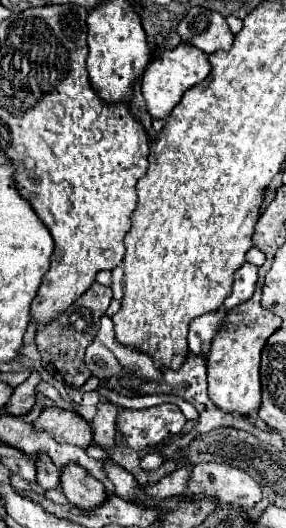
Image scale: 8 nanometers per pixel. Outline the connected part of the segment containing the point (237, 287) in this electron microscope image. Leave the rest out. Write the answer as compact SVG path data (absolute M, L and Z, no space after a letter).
M245 263L237 273L235 281L232 284L231 295L224 300L224 307L232 309L233 307L251 299L257 283L257 267Z

